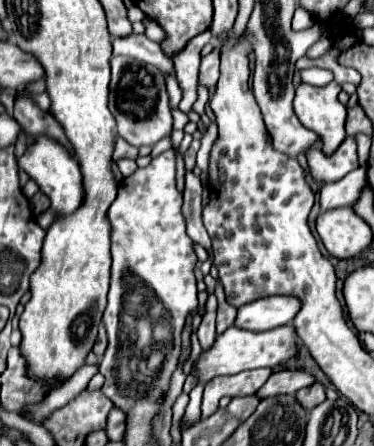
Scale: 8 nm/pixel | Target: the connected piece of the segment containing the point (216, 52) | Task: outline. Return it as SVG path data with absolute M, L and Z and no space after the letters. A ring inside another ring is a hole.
M218 42L216 48L202 58L202 64L200 64L200 84L212 88L216 86L218 82L218 76L220 76L220 50L222 50L222 44L224 42Z

